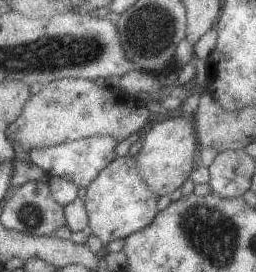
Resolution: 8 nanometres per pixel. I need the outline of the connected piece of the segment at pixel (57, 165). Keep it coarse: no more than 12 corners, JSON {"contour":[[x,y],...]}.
{"contour":[[94,135],[27,149],[30,162],[78,189],[115,159],[118,142]]}

